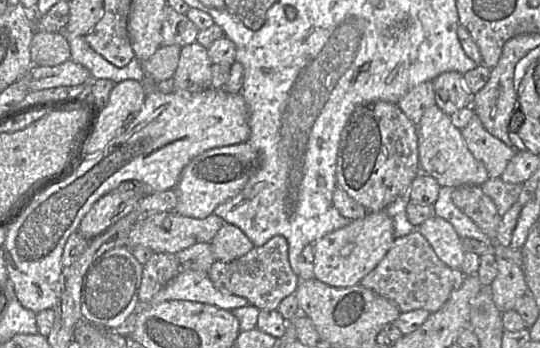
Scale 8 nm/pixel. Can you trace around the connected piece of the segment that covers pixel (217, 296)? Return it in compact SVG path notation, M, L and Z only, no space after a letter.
M193 270L181 271L154 295L148 305L174 300L205 303L230 311L252 306L245 298L219 290L209 278L208 272Z

